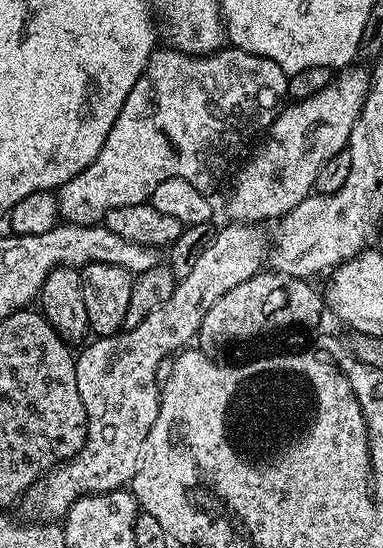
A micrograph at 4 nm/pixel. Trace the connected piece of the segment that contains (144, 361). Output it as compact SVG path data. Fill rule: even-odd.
M230 221L213 234L212 243L206 245L202 257L194 265L194 269L186 277L178 280L174 293L170 293L170 301L166 301L142 325L121 329L115 335L102 335L93 338L92 344L84 352L75 356L76 376L78 377L78 393L82 393L82 401L86 405L88 418L88 436L84 447L68 460L46 472L36 484L22 496L24 511L32 521L60 521L68 514L69 509L84 495L97 495L103 491L118 491L127 488L136 475L140 464L140 454L144 452L144 442L150 433L150 425L154 425L154 417L158 417L160 408L161 384L158 382L158 361L168 359L173 353L187 348L188 343L200 334L202 317L206 317L210 305L230 293L234 285L242 285L250 277L260 274L270 255L271 234L265 231L263 224L238 223Z

